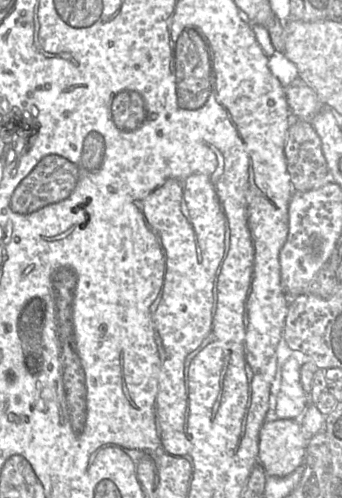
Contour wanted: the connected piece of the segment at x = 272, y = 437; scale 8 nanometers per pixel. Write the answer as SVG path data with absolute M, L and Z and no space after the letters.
M277 419L263 424L258 460L268 476L285 477L304 463L308 439L299 419Z

